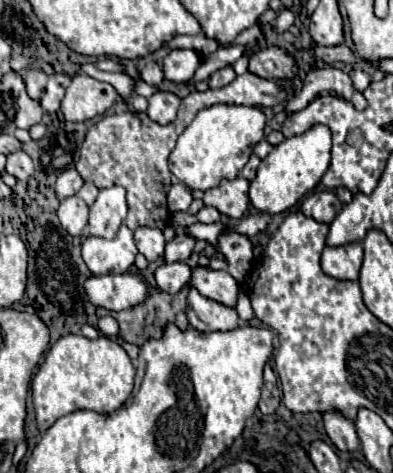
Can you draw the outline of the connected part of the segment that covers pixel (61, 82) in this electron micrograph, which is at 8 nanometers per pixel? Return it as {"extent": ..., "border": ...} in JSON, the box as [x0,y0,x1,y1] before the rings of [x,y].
{"extent":[40,73,70,113],"border":[[[52,73],[52,75],[48,77],[46,91],[44,91],[42,99],[40,99],[44,111],[56,113],[56,111],[60,109],[60,101],[62,101],[64,91],[66,91],[68,85],[70,85],[70,77],[64,75],[64,73]]]}

